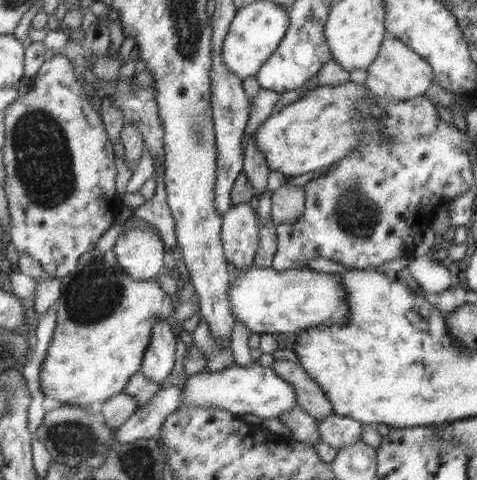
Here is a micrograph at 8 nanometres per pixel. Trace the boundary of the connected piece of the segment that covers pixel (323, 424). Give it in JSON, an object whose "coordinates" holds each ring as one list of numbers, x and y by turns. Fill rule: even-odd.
{"coordinates":[[334,413,317,420,320,440,336,449,342,449,349,444,361,440,362,425,360,420]]}

